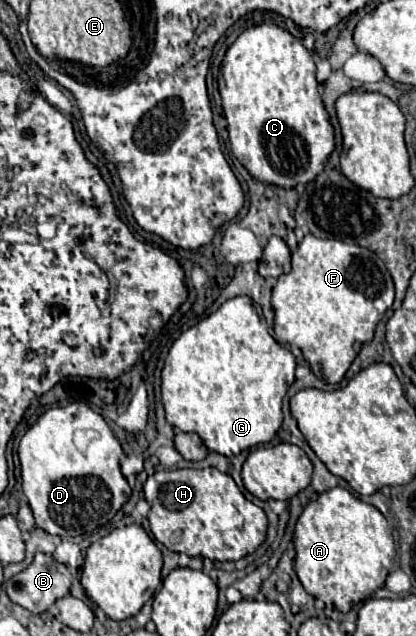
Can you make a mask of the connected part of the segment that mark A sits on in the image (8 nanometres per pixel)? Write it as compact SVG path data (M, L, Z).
M335 486L311 500L295 524L295 572L303 588L347 612L385 584L393 566L395 542L387 518L371 504Z

